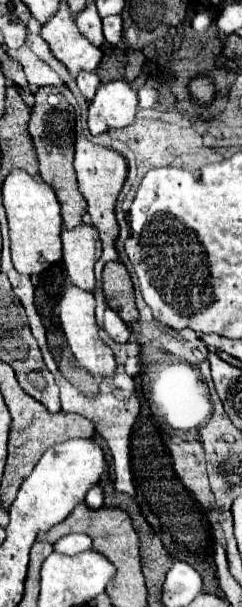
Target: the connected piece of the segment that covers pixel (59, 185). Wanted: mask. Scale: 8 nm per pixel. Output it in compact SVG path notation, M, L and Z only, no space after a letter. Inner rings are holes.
M39 87L35 91L35 105L31 109L31 119L29 119L29 133L33 139L33 147L39 159L39 175L45 183L53 187L57 193L59 205L61 205L61 215L63 223L67 227L75 227L81 223L83 211L87 207L85 197L79 191L75 169L73 169L73 143L75 143L75 109L65 101L61 95L61 101L53 107L49 103L49 93L57 91L55 87Z

